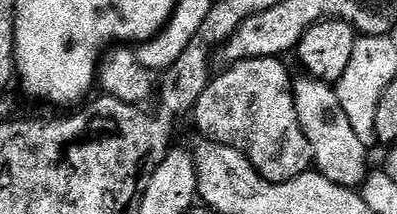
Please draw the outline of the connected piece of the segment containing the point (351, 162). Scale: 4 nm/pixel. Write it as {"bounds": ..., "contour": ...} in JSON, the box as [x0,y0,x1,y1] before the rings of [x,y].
{"bounds":[293,74,371,189],"contour":[[[301,74],[301,77],[298,75],[294,79],[293,97],[295,98],[295,114],[299,114],[299,126],[303,126],[303,134],[309,143],[311,160],[316,171],[322,172],[324,176],[331,178],[331,182],[335,182],[339,186],[360,189],[371,170],[369,156],[365,153],[368,152],[367,146],[359,138],[359,134],[355,134],[350,120],[347,119],[347,114],[343,114],[343,106],[339,106],[336,87],[332,84],[318,82],[308,74]]]}

